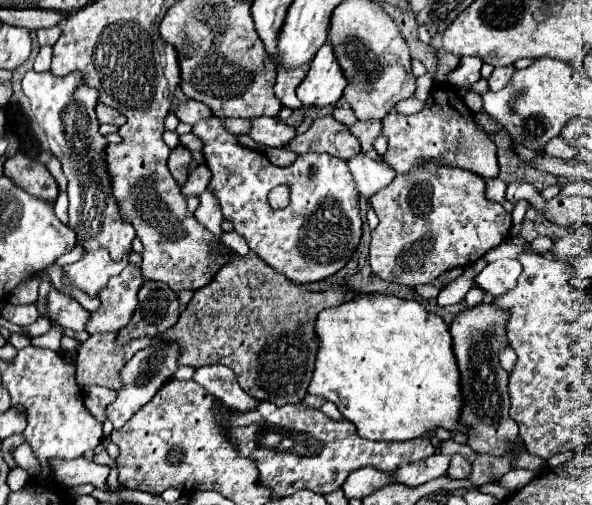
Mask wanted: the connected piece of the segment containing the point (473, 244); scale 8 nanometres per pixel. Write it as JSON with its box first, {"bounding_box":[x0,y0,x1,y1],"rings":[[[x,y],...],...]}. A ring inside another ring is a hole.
{"bounding_box":[370,161,512,285],"rings":[[[434,161],[422,163],[412,167],[406,175],[396,175],[394,181],[380,189],[380,193],[372,195],[372,209],[376,211],[380,223],[372,229],[370,241],[370,267],[372,271],[390,283],[402,285],[424,285],[436,283],[438,277],[454,267],[468,267],[484,257],[492,247],[500,245],[508,239],[512,219],[500,203],[486,199],[486,181],[484,177],[460,169],[460,167],[446,167]]]}

